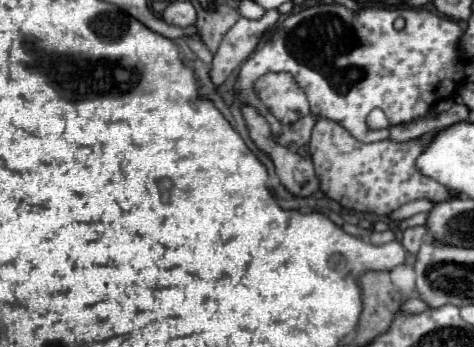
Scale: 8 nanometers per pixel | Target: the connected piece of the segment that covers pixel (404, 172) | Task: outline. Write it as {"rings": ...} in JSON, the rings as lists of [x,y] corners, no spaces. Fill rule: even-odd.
{"rings":[[[318,118],[308,146],[320,180],[320,190],[350,210],[384,216],[412,200],[428,198],[432,202],[444,202],[454,198],[444,184],[430,180],[416,168],[416,158],[428,148],[428,140],[394,142],[388,138],[366,144],[358,142],[342,124]]]}

